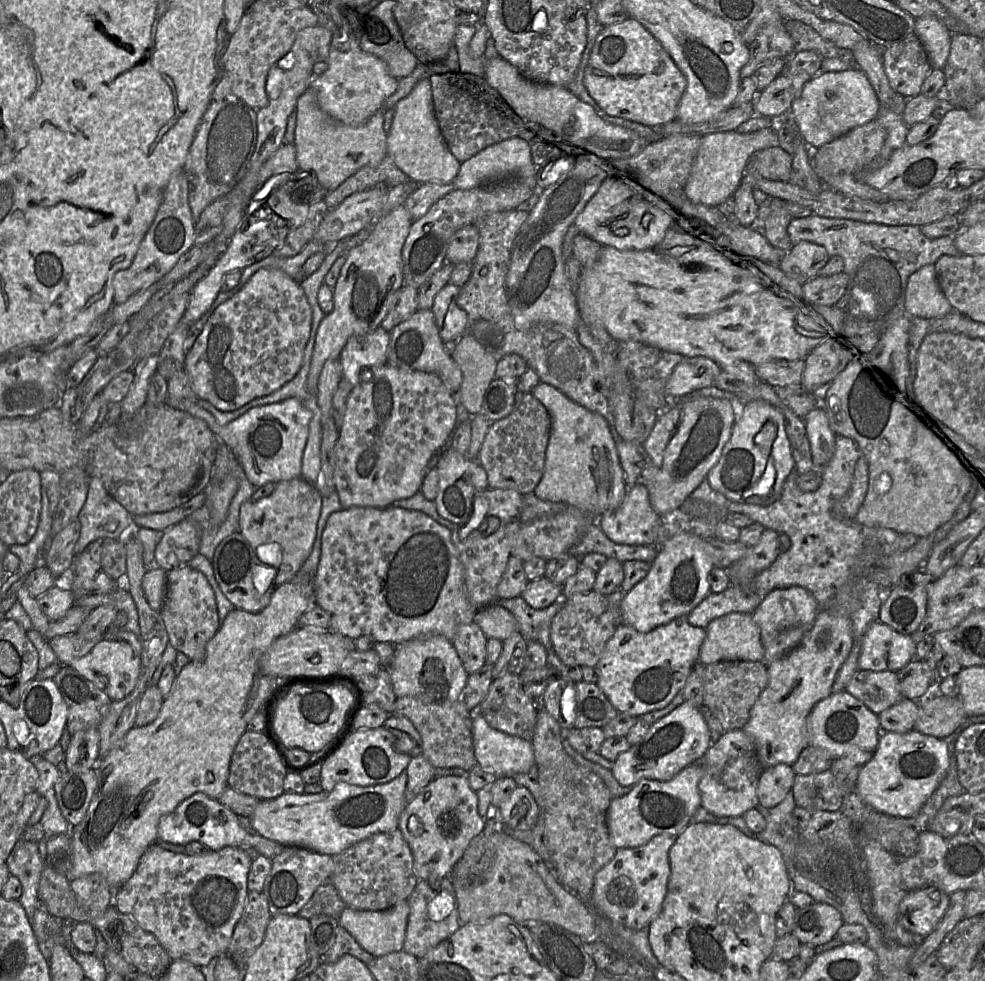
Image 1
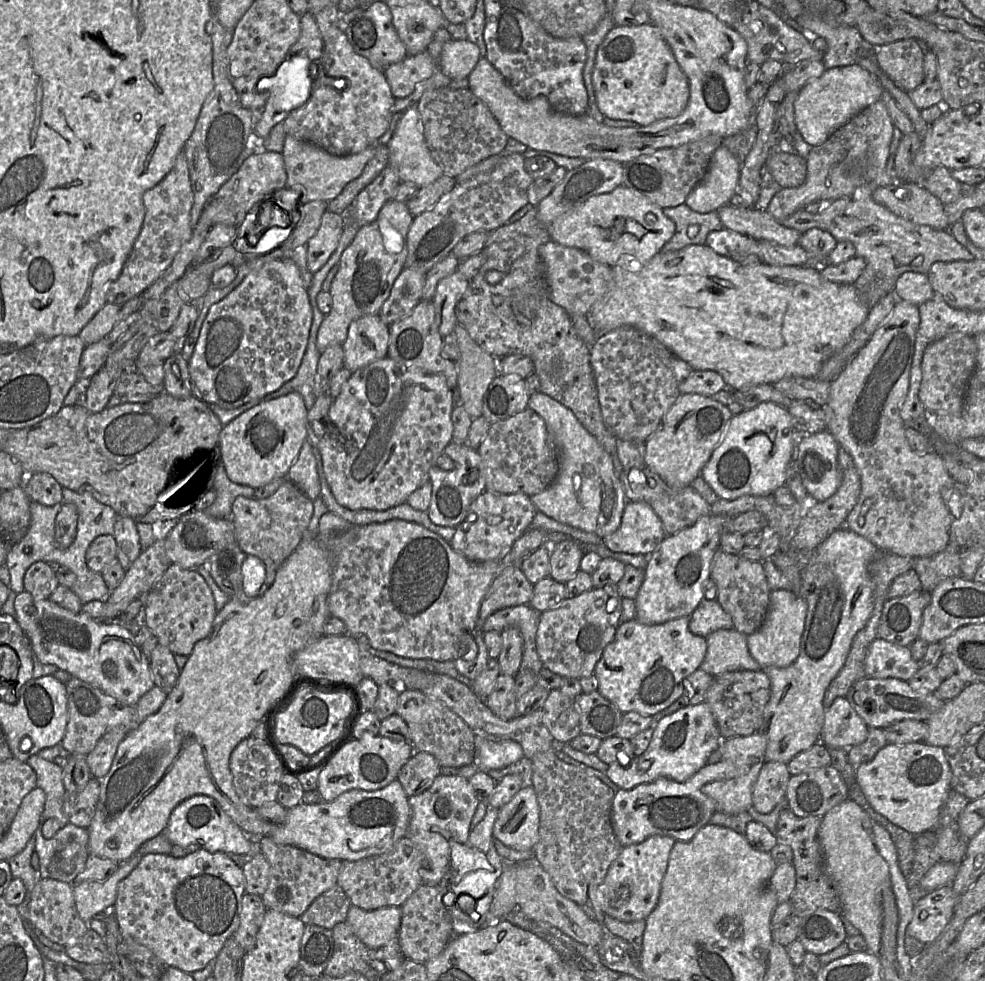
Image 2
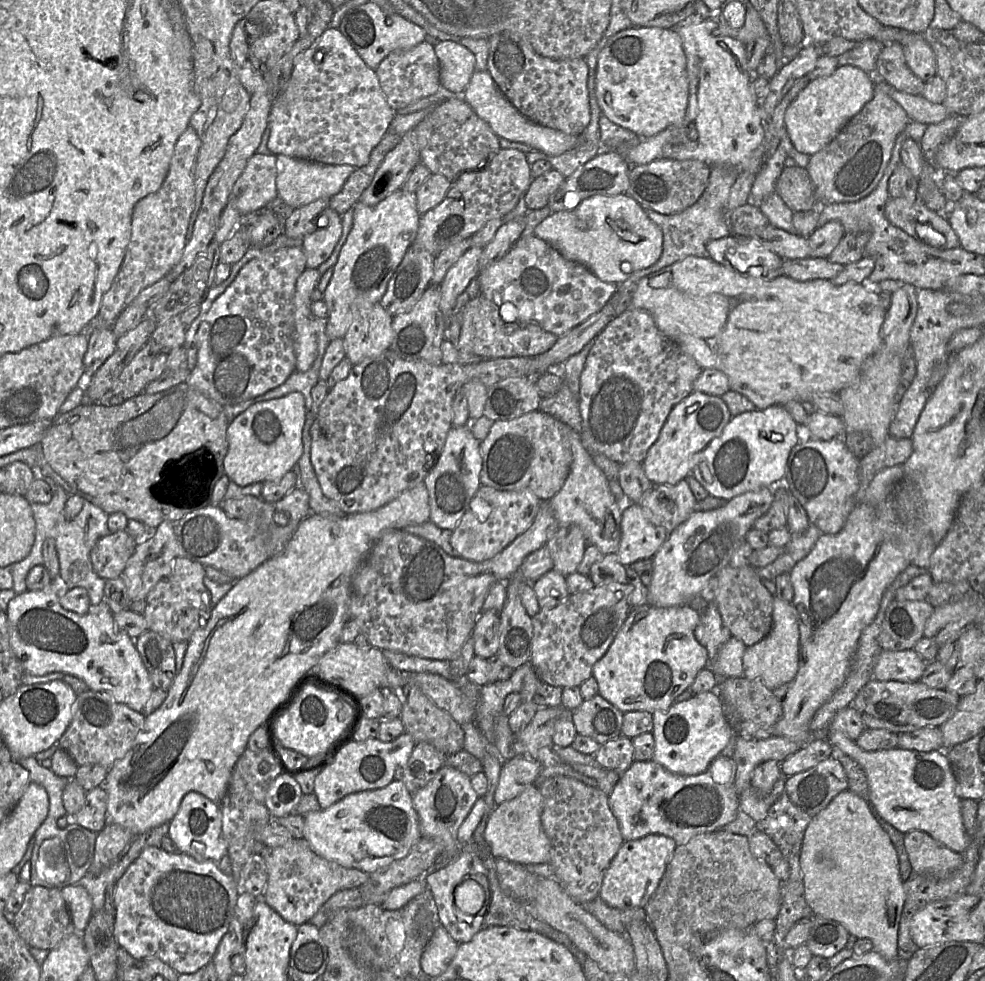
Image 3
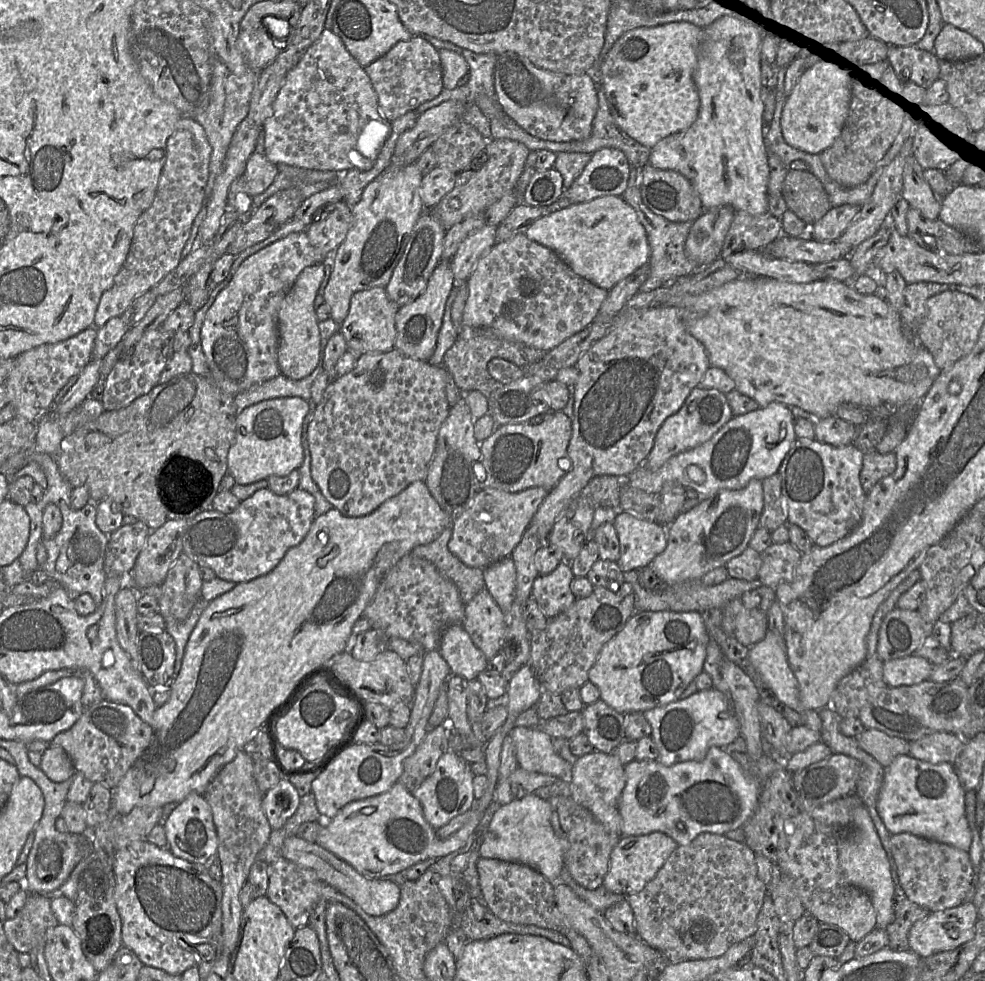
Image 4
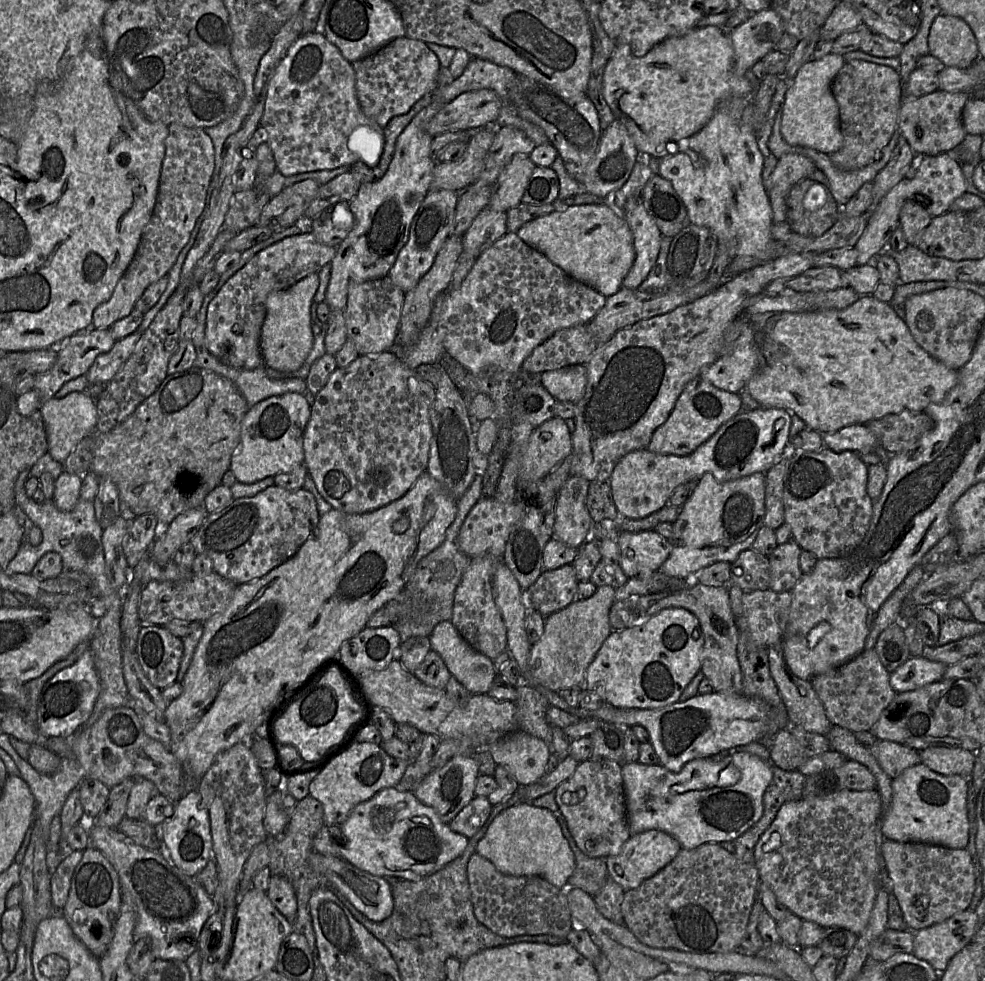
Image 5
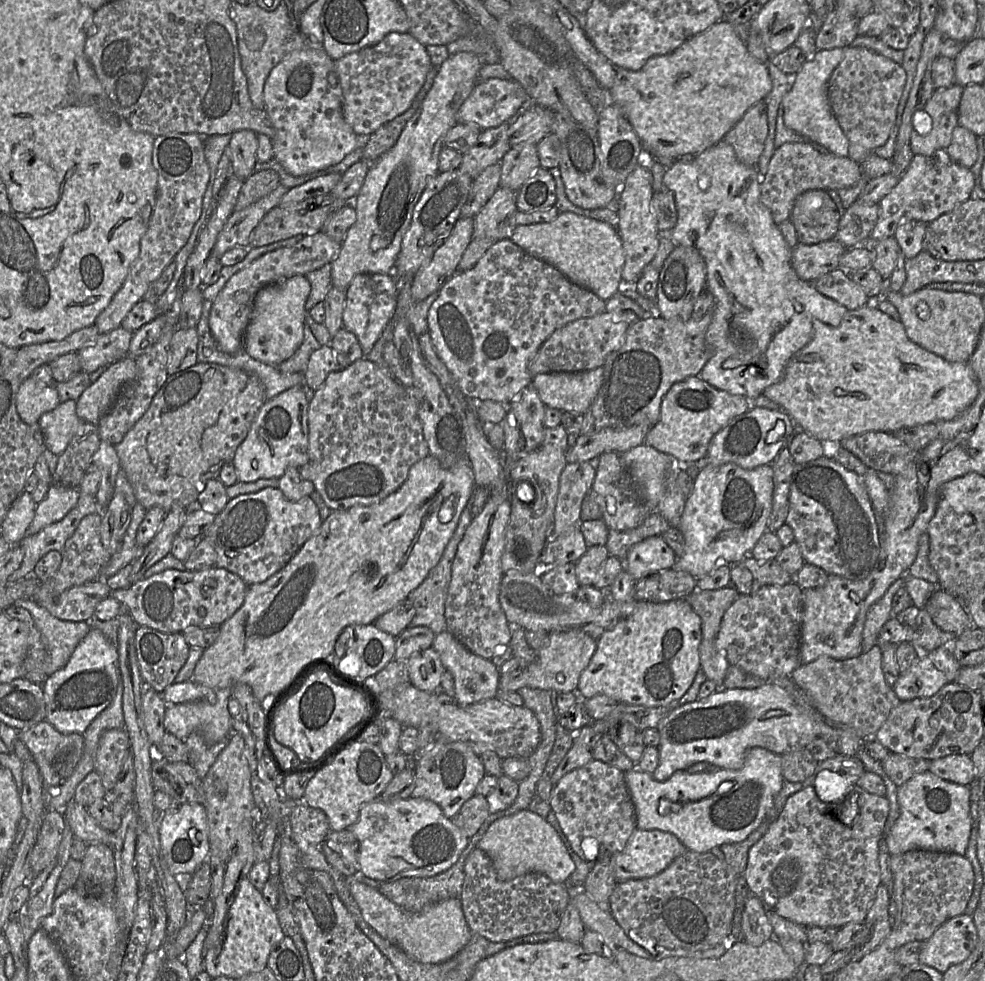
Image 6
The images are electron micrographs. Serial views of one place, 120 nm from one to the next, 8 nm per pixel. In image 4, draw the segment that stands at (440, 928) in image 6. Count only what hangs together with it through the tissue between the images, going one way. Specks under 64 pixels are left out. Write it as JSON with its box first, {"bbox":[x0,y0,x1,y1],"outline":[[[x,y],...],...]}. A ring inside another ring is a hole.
{"bbox":[282,836,400,916],"outline":[[[297,836],[288,837],[282,846],[282,857],[302,868],[314,871],[321,883],[349,897],[371,916],[385,915],[399,903],[400,885],[390,879],[369,878],[316,843],[310,843]]]}

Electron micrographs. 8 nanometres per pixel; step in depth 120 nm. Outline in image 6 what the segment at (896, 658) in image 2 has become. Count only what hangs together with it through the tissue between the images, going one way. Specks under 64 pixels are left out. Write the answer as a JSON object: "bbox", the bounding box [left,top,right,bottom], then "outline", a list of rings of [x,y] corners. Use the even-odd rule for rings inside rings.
{"bbox":[893,647,961,702],"outline":[[[949,647],[939,648],[922,654],[910,668],[900,673],[893,688],[901,702],[916,698],[928,698],[936,694],[943,686],[954,682],[961,666],[952,654]]]}

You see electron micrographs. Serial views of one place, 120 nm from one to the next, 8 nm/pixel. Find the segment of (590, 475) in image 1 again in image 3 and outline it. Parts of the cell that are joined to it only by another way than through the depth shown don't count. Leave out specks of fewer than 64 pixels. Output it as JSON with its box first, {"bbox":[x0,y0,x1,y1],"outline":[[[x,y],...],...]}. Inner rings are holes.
{"bbox":[547,433,623,555],"outline":[[[573,433],[571,451],[572,463],[568,476],[561,489],[547,503],[560,526],[578,526],[588,543],[595,545],[602,555],[616,553],[621,537],[623,506],[612,494],[605,474],[582,445],[579,433]]]}

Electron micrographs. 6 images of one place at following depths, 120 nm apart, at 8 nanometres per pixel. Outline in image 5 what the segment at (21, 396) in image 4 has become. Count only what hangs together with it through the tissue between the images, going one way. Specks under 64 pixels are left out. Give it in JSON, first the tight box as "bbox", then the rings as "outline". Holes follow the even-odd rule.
{"bbox":[33,328,115,403],"outline":[[[91,328],[66,338],[57,346],[58,357],[54,366],[47,372],[35,375],[33,390],[39,394],[43,403],[48,401],[66,382],[85,375],[96,357],[109,352],[115,342],[110,329]]]}

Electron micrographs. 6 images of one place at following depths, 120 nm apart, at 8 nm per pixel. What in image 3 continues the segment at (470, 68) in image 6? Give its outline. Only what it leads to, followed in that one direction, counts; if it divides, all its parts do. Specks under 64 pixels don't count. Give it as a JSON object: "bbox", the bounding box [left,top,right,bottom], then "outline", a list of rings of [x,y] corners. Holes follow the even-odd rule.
{"bbox":[323,189,420,340],"outline":[[[399,189],[375,206],[358,201],[353,207],[353,225],[342,246],[333,275],[325,289],[323,300],[328,307],[326,334],[330,340],[343,338],[351,321],[351,305],[356,300],[378,303],[385,294],[388,283],[413,243],[420,224],[415,193]]]}

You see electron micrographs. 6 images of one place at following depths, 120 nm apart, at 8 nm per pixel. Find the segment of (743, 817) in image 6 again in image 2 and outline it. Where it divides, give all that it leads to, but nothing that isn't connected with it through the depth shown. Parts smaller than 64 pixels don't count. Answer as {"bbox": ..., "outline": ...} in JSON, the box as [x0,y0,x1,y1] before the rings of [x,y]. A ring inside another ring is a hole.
{"bbox":[611,761,738,847],"outline":[[[719,761],[706,764],[684,782],[661,777],[629,790],[620,788],[615,792],[611,810],[612,828],[617,840],[622,847],[641,843],[652,835],[670,836],[676,841],[691,840],[717,811],[715,802],[701,791],[702,786],[736,776],[738,770],[733,764]]]}

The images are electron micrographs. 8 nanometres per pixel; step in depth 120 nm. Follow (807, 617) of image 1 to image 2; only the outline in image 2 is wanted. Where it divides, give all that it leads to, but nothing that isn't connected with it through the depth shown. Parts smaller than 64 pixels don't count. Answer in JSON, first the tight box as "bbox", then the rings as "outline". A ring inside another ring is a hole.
{"bbox":[747,589,808,669],"outline":[[[776,589],[770,593],[769,608],[761,627],[747,636],[751,656],[761,669],[784,668],[792,664],[799,655],[808,605],[800,595],[788,589]]]}

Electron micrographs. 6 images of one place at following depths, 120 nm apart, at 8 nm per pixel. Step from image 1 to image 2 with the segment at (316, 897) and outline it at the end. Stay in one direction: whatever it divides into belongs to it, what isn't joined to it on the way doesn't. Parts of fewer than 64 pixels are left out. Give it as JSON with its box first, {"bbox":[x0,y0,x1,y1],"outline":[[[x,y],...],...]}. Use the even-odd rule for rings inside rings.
{"bbox":[299,884,352,929],"outline":[[[338,884],[318,896],[299,917],[305,925],[316,925],[326,929],[332,929],[336,924],[345,922],[352,903]]]}

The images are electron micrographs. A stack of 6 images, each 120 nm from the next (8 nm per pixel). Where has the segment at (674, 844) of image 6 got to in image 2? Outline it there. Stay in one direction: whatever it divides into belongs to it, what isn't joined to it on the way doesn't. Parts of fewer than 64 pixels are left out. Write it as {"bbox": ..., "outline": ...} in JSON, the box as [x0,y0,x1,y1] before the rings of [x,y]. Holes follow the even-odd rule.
{"bbox":[597,835,675,922],"outline":[[[652,835],[641,843],[622,847],[597,890],[598,901],[605,915],[623,922],[646,920],[658,903],[675,842],[670,836]]]}

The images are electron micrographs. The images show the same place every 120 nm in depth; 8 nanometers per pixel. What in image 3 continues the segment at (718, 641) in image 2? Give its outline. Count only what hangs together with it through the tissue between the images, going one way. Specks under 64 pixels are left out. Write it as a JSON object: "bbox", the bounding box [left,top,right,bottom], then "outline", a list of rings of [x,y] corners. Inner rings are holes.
{"bbox":[706,636,745,679],"outline":[[[730,636],[706,668],[710,668],[718,679],[743,676],[742,657],[745,648],[741,640]]]}

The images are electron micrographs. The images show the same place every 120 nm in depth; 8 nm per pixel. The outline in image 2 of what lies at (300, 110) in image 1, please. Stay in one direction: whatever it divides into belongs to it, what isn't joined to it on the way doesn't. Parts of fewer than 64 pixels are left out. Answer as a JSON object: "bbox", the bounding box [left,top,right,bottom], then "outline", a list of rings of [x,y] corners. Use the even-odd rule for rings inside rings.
{"bbox":[281,135,375,205],"outline":[[[286,135],[281,154],[287,173],[286,187],[298,192],[300,203],[304,205],[315,200],[329,202],[337,197],[349,182],[363,172],[366,164],[375,154],[375,145],[356,154],[337,156],[310,142]]]}

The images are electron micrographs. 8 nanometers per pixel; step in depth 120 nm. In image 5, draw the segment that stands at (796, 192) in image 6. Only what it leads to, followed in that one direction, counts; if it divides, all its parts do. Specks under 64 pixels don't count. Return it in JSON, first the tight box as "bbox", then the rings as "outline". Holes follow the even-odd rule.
{"bbox":[766,153,815,223],"outline":[[[787,153],[778,159],[766,189],[773,211],[773,223],[786,221],[786,196],[790,188],[808,177],[815,168],[810,158],[799,153]]]}

